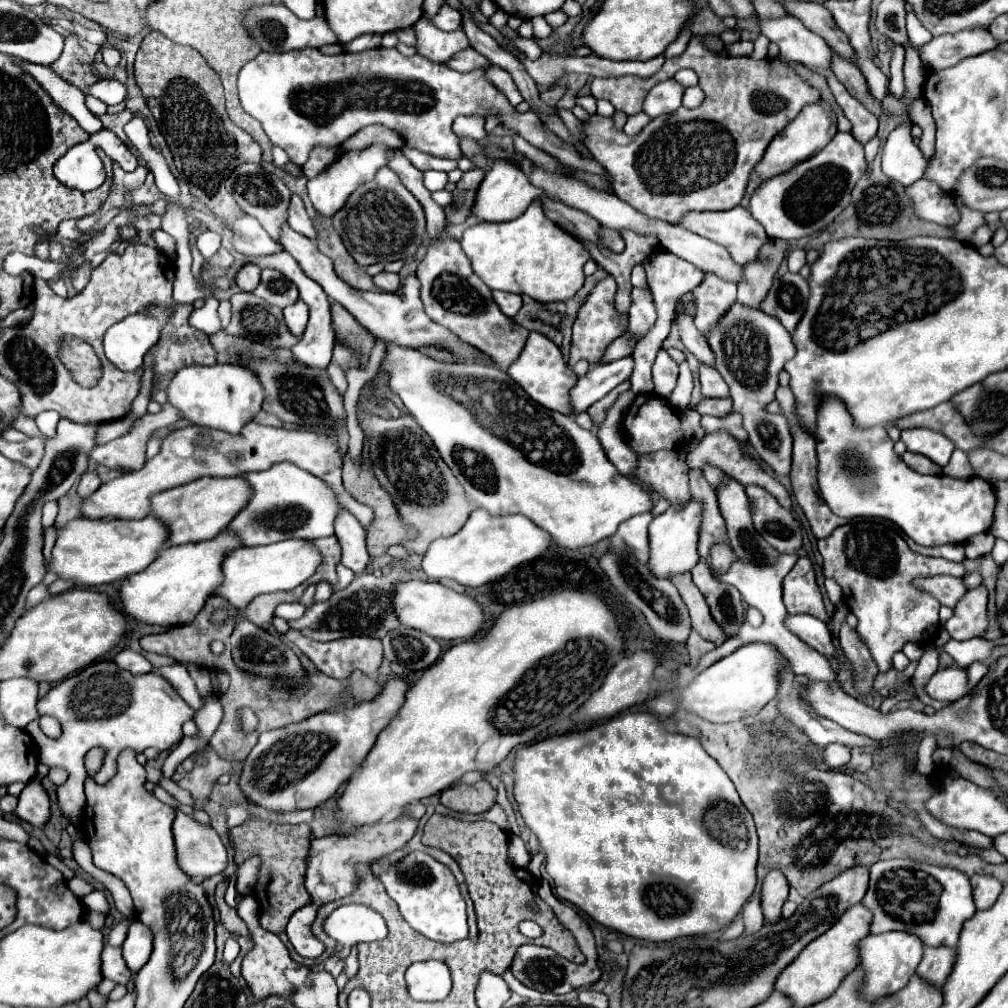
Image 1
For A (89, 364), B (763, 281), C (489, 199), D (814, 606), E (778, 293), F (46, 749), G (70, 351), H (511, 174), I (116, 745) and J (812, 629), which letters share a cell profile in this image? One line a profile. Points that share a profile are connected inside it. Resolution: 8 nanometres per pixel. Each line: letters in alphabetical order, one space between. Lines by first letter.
A G
B
C H
D
E
F I
J

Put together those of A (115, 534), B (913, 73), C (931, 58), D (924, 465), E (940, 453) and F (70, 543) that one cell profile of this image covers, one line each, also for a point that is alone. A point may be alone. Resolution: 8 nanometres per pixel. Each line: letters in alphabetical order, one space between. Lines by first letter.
A F
B
C
D
E

